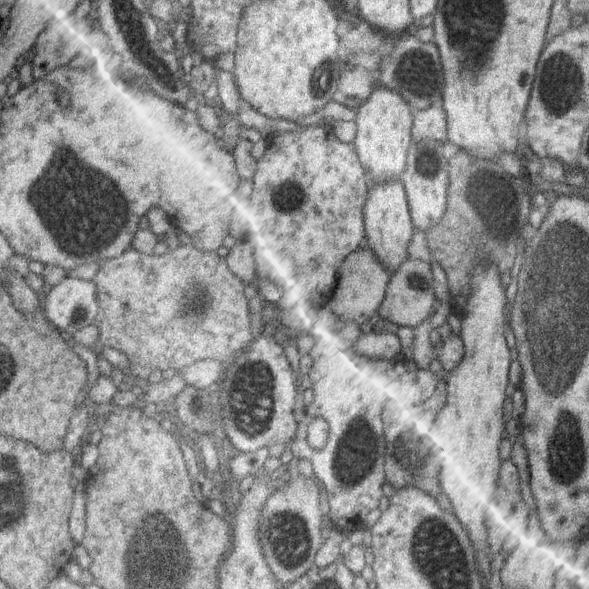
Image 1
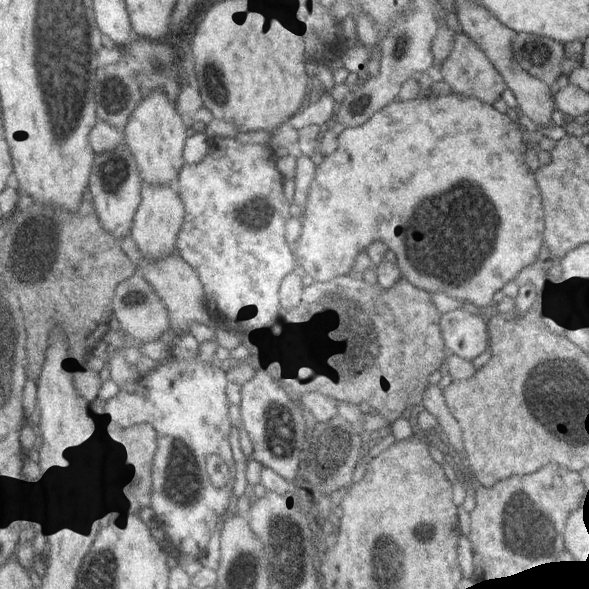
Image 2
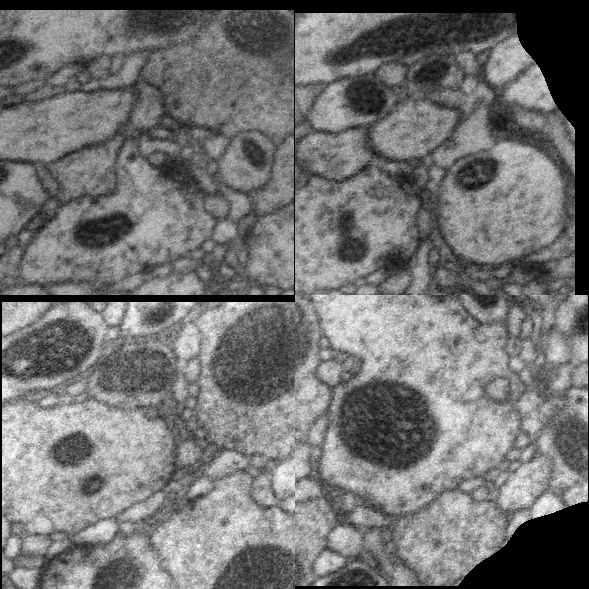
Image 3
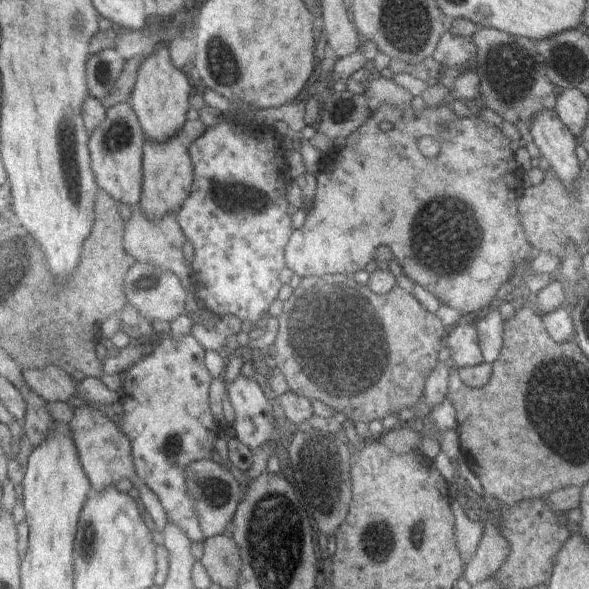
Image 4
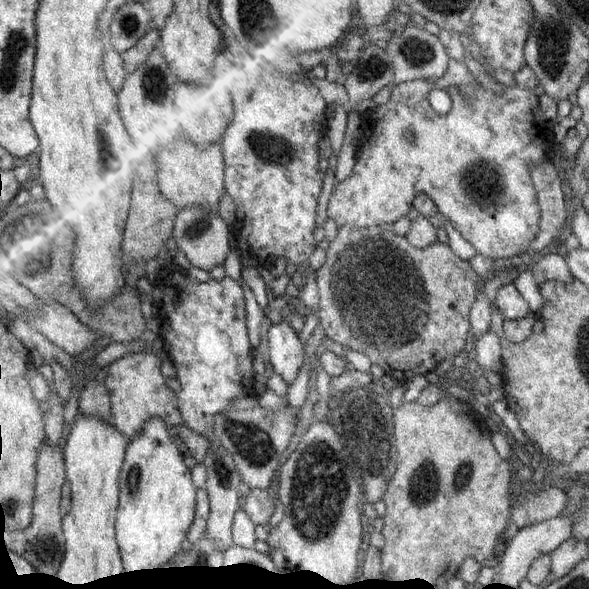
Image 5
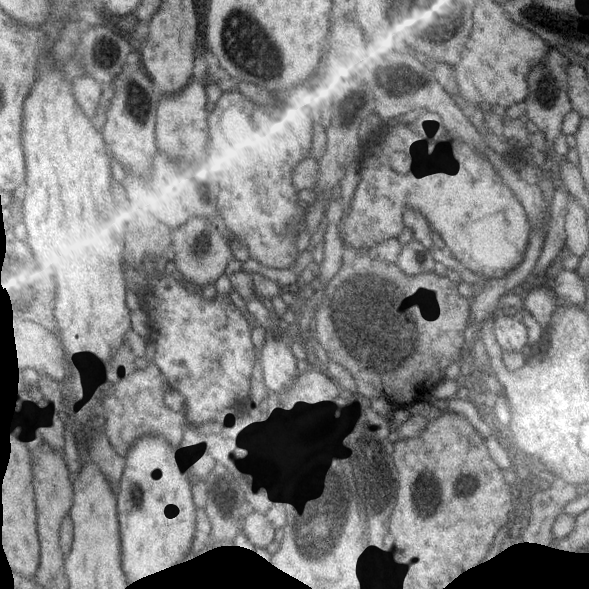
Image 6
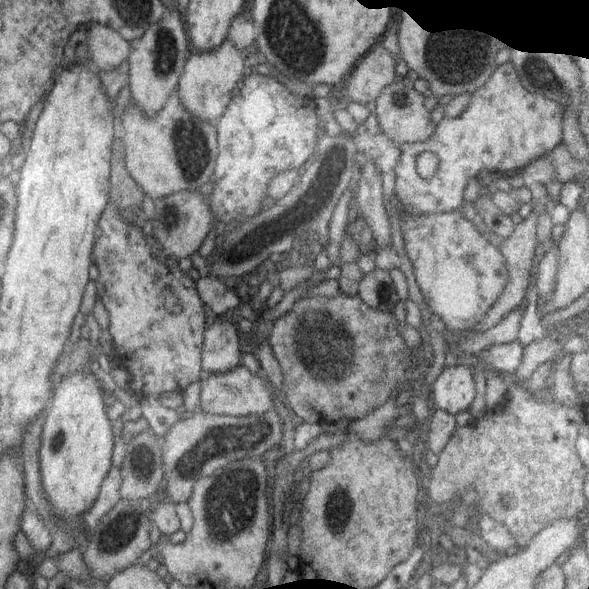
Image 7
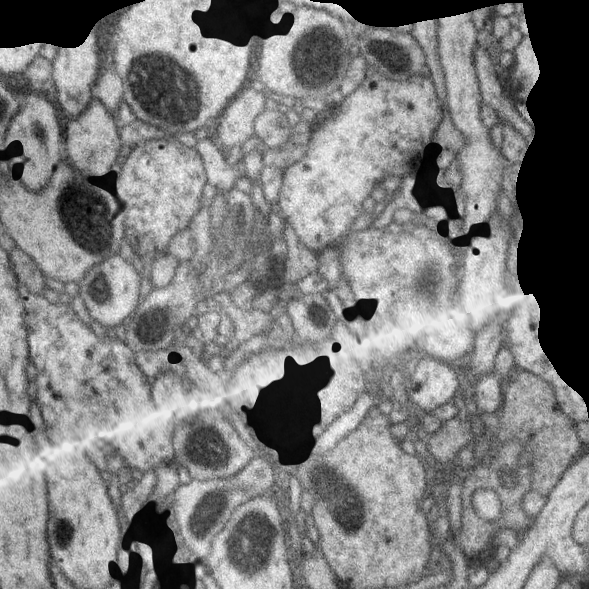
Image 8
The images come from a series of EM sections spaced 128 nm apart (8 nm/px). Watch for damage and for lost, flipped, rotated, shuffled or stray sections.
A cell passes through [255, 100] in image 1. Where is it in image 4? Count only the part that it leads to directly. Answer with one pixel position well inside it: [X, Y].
[255, 39]

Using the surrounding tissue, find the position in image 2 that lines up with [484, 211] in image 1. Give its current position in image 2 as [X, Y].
[60, 239]

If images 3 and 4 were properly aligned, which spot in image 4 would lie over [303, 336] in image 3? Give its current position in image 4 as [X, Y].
[341, 297]

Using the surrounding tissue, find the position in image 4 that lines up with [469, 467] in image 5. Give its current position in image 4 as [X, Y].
[426, 512]

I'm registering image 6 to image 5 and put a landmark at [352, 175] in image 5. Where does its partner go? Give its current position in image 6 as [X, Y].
[346, 204]

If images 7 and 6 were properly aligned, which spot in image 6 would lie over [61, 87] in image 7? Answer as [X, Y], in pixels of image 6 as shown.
[41, 143]

